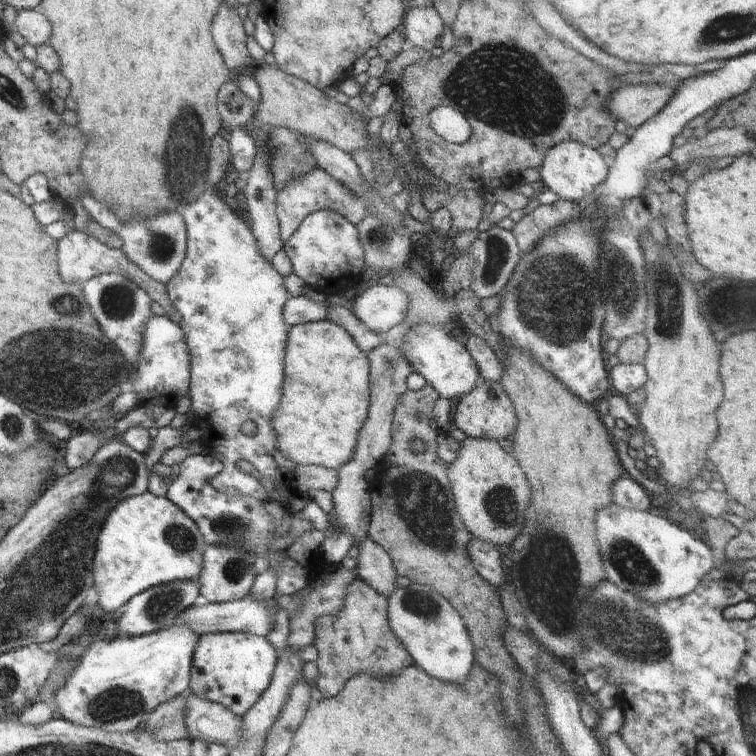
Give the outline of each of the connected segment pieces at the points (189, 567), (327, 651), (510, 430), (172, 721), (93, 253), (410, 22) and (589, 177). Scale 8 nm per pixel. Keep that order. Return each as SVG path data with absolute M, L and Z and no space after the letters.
M146 492L120 502L104 520L93 559L98 606L113 614L130 598L152 586L200 580L206 547L204 534L168 498Z
M358 577L352 580L352 584L348 584L348 596L340 612L334 616L318 617L314 625L314 646L318 650L318 678L314 686L324 699L339 694L345 682L352 676L368 674L374 678L386 678L415 665L402 642L390 628L386 596L380 596L380 592L374 591Z
M482 381L482 384L476 388L476 390L472 390L472 394L466 394L464 398L459 400L459 406L456 406L456 413L454 414L454 418L451 421L452 427L458 428L466 434L466 437L470 438L484 438L484 440L494 440L494 442L498 442L504 438L511 438L512 434L515 433L516 428L518 427L518 420L516 416L516 412L512 402L510 402L510 398L506 396L506 392L504 392L504 388L502 388L502 384L500 382L485 382Z
M175 697L154 708L148 714L141 728L160 742L189 738L188 728L184 724L184 710L186 710L185 697Z
M78 230L68 232L64 238L58 241L58 264L60 266L60 275L63 276L67 282L76 282L76 284L84 285L90 278L103 273L115 273L128 280L132 280L140 289L146 292L150 299L157 302L166 312L166 316L180 325L182 317L180 313L172 306L168 292L165 285L162 285L150 278L148 274L144 274L142 270L134 262L130 262L126 258L126 254L122 252L121 248L110 248L104 243L100 242L94 236L84 234Z
M434 7L408 9L403 26L406 29L404 39L409 46L422 48L424 51L432 51L434 47L441 44L440 38L445 25Z
M577 141L556 144L547 150L542 167L539 170L540 180L548 189L562 200L579 204L587 201L608 175L608 159L601 156L596 148L591 148Z

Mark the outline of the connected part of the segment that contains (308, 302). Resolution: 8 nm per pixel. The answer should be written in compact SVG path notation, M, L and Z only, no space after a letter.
M290 296L286 304L284 304L284 322L288 327L296 325L326 321L328 318L328 303L315 302L308 298L308 296L297 296L296 298Z

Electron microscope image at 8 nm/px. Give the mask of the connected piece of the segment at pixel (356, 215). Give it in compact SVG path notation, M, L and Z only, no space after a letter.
M314 168L308 174L300 178L292 178L286 182L286 186L277 192L276 213L279 221L281 240L286 242L294 232L300 227L301 221L321 209L329 209L338 212L345 220L353 226L358 226L368 215L366 200L354 192L350 192L342 182L334 180L330 174L326 174L322 168Z

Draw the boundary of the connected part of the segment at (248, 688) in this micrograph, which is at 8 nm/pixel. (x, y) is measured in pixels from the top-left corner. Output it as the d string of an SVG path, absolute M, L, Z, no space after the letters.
M214 632L200 635L194 656L190 689L196 696L228 708L234 715L248 712L270 685L277 664L276 648L265 637L244 632Z

